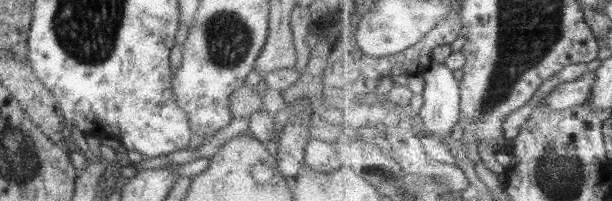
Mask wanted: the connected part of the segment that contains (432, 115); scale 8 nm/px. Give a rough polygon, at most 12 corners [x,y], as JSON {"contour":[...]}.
{"contour":[[446,64],[424,74],[421,116],[430,137],[453,137],[461,82]]}

